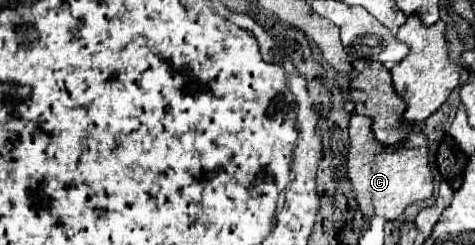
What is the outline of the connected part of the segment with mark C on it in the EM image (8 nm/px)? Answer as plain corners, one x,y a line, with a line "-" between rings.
362,115
350,117
348,123
348,157
346,177
352,185
354,199
364,217
384,217
394,221
402,215
406,205
428,199
434,189
434,177
428,167
428,145
424,135
410,135
396,145
380,145
370,131
370,119

